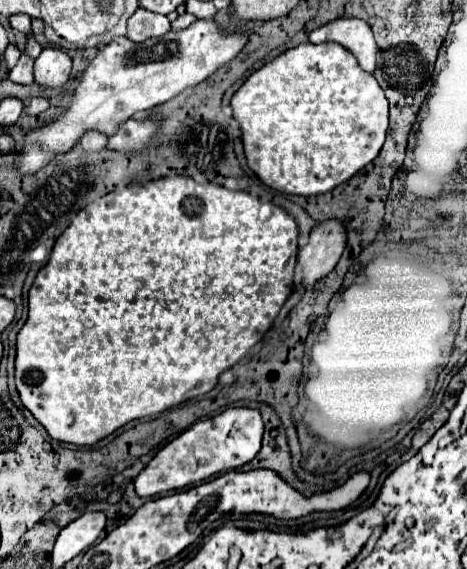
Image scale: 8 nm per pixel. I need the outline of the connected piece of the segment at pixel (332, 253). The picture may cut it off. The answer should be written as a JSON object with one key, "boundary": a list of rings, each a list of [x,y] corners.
{"boundary":[[[329,219],[329,221],[325,221],[325,223],[317,225],[317,227],[311,231],[309,243],[299,249],[299,265],[301,265],[301,273],[303,273],[301,285],[303,285],[305,289],[309,289],[313,283],[317,283],[319,279],[327,277],[327,275],[333,271],[333,267],[337,265],[343,249],[345,249],[345,229],[343,229],[343,225],[341,225],[339,221]]]}

